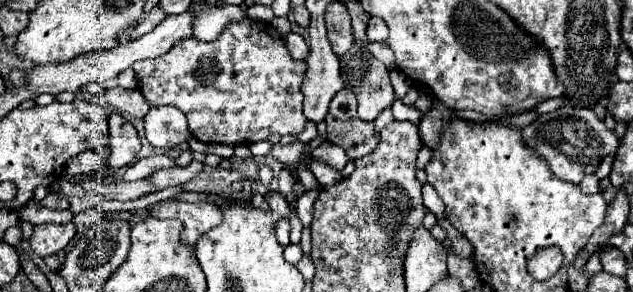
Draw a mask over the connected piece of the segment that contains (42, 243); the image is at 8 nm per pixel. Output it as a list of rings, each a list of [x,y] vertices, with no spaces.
[[[43,223],[43,225],[35,225],[35,233],[29,243],[39,257],[47,257],[65,249],[67,243],[75,237],[75,233],[77,227],[73,223],[63,223],[63,225]]]

